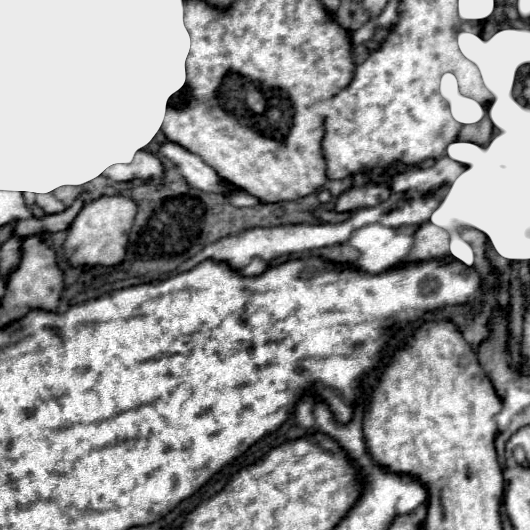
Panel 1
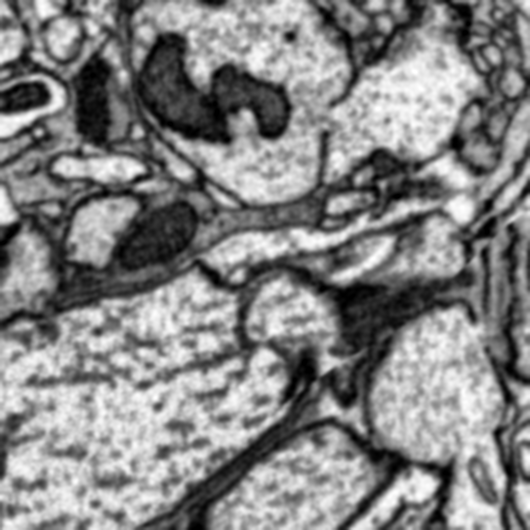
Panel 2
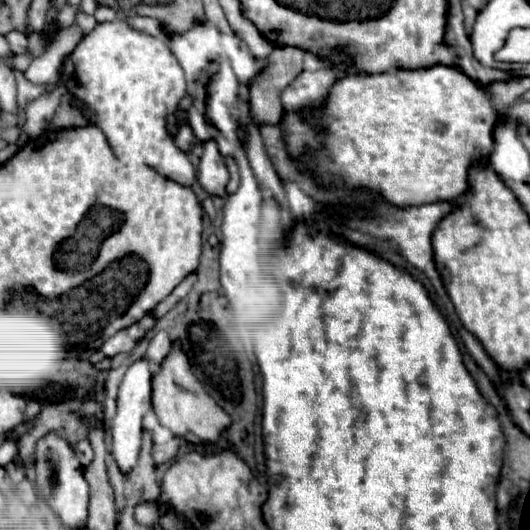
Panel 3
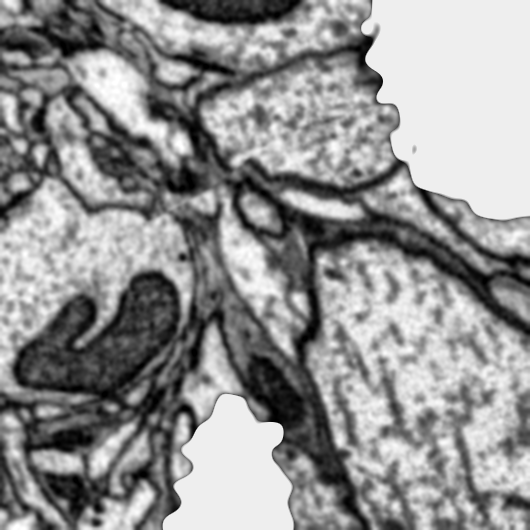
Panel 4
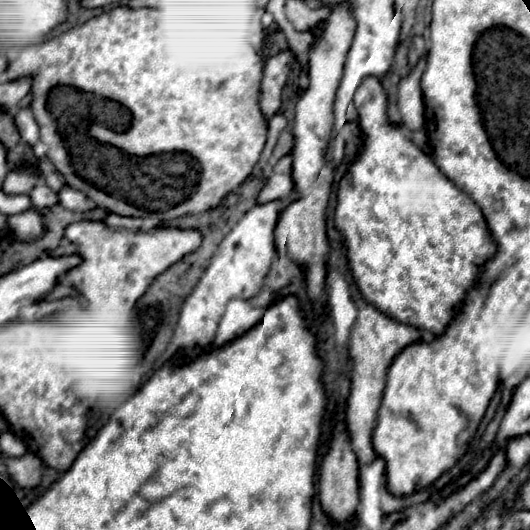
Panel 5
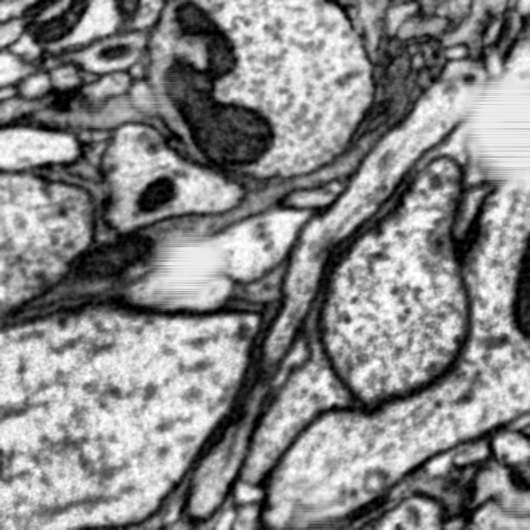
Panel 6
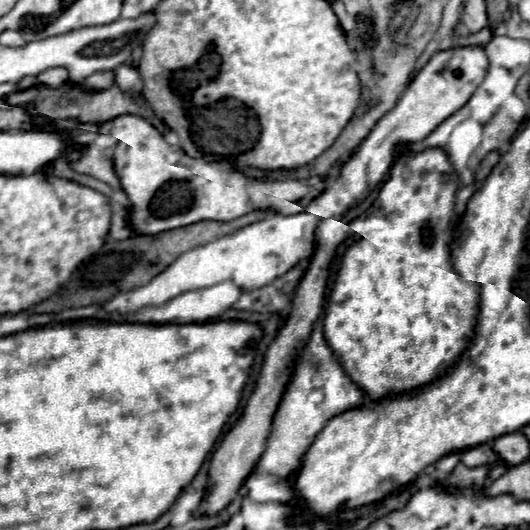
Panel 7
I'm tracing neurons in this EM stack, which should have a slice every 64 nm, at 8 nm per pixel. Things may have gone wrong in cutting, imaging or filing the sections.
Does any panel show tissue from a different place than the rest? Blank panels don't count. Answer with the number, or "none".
none

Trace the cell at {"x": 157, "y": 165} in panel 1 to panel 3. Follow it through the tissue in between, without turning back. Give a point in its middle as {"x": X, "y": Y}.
{"x": 126, "y": 432}

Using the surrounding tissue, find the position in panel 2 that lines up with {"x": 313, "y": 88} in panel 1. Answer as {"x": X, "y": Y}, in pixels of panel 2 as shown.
{"x": 305, "y": 94}

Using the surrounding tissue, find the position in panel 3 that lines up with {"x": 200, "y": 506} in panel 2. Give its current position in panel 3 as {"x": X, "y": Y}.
{"x": 494, "y": 383}

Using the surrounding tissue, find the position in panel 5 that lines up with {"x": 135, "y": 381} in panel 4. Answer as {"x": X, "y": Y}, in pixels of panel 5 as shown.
{"x": 92, "y": 199}

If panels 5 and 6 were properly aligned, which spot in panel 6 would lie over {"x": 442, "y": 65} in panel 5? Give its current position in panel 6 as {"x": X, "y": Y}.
{"x": 515, "y": 194}

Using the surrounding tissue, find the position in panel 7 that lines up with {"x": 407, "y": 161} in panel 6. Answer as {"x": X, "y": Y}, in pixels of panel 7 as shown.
{"x": 396, "y": 157}

